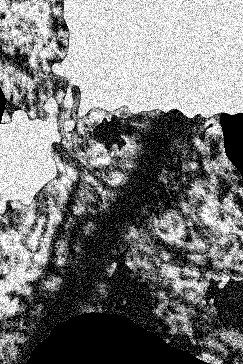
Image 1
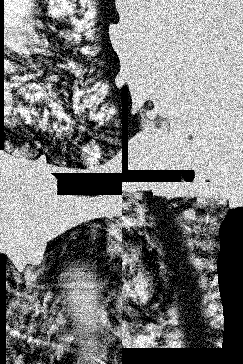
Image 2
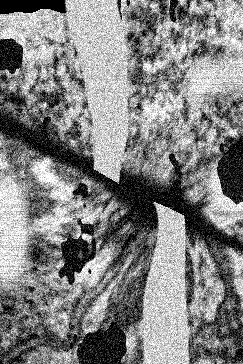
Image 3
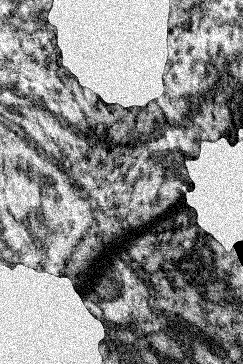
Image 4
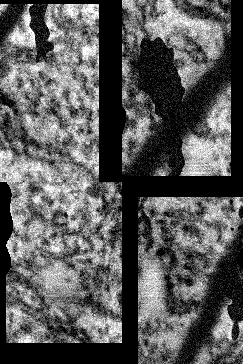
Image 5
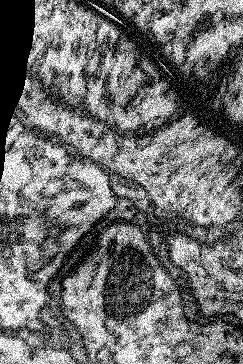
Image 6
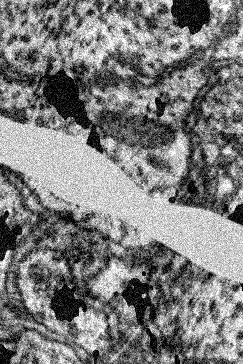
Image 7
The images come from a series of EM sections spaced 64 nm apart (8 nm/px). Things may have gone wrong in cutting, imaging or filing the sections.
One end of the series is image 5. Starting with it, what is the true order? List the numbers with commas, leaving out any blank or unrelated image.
5, 6, 3, 4, 1, 7, 2

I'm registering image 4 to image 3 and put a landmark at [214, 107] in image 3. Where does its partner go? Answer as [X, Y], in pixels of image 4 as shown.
[52, 65]

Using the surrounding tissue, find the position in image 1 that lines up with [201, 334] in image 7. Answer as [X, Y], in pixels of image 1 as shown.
[203, 244]

